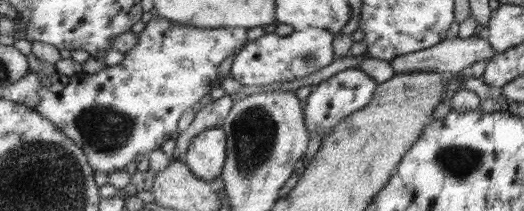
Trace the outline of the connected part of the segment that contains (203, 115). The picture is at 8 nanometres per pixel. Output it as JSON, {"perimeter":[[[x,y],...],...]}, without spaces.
{"perimeter":[[[228,94],[215,101],[207,101],[206,105],[201,107],[201,110],[196,111],[189,128],[181,132],[176,139],[175,153],[172,155],[172,160],[180,160],[183,153],[187,151],[191,139],[194,139],[199,133],[205,132],[205,129],[223,128],[234,104],[236,104],[236,101]]]}

